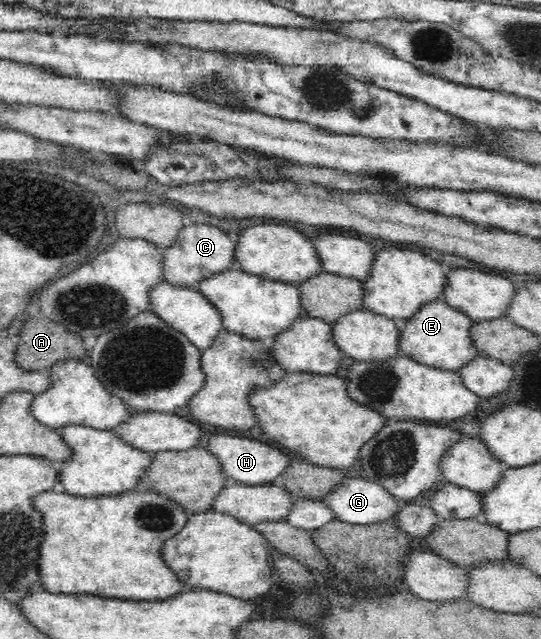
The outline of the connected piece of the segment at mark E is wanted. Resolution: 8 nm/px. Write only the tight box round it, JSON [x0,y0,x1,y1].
[398,299,478,371]

